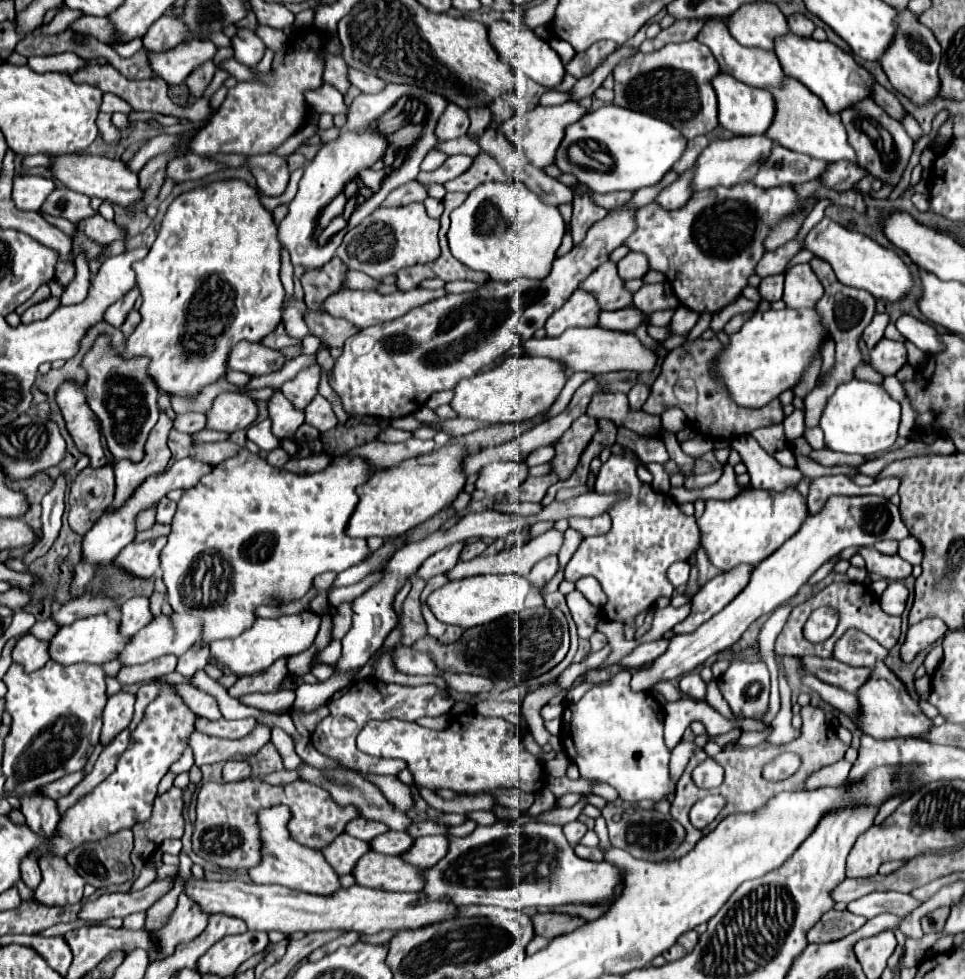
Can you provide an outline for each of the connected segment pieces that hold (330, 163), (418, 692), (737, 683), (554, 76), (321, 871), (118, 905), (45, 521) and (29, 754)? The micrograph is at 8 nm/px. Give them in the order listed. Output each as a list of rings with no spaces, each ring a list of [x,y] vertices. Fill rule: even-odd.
[[[387,83],[385,89],[379,91],[379,93],[359,93],[359,95],[351,101],[351,105],[349,105],[349,109],[347,109],[347,123],[339,129],[339,137],[333,139],[333,141],[329,141],[329,143],[323,143],[321,149],[317,151],[315,159],[305,165],[305,173],[303,173],[303,177],[301,177],[301,181],[299,181],[299,191],[297,191],[295,199],[289,203],[289,215],[279,223],[279,241],[289,249],[293,265],[305,265],[305,267],[309,267],[309,269],[317,269],[317,267],[321,267],[323,263],[331,261],[333,255],[335,255],[335,249],[341,245],[341,241],[343,241],[343,237],[345,237],[345,233],[347,233],[349,229],[353,229],[353,227],[359,225],[367,215],[371,215],[371,213],[381,205],[381,201],[383,201],[395,187],[405,185],[405,183],[417,179],[421,161],[423,161],[425,155],[427,155],[431,149],[435,149],[435,145],[439,143],[439,139],[437,139],[437,135],[433,135],[433,131],[435,131],[435,127],[437,127],[437,119],[443,115],[443,111],[445,111],[447,105],[449,105],[449,101],[447,101],[447,99],[441,99],[441,95],[437,95],[437,93],[427,93],[425,89],[409,87],[409,85],[397,85],[397,83]],[[407,95],[419,99],[419,101],[427,107],[427,111],[429,111],[429,119],[427,119],[423,137],[413,145],[413,149],[409,149],[409,155],[405,157],[405,163],[403,163],[399,169],[391,171],[391,173],[385,177],[385,181],[383,181],[383,185],[379,187],[379,191],[375,191],[369,199],[365,199],[361,205],[355,207],[353,215],[351,215],[349,221],[347,221],[347,227],[345,227],[343,231],[335,233],[325,245],[319,245],[317,239],[315,239],[315,227],[317,227],[317,221],[319,221],[321,211],[335,199],[335,195],[339,195],[339,193],[343,191],[343,187],[345,187],[349,181],[353,181],[353,179],[359,177],[359,171],[363,171],[363,169],[371,167],[375,161],[379,161],[379,159],[385,155],[387,147],[389,147],[389,141],[387,141],[383,135],[371,131],[371,123],[377,121],[383,113],[387,113],[401,97],[407,97]]]
[[[367,679],[367,681],[355,681],[343,697],[331,701],[327,707],[329,707],[331,715],[317,725],[317,729],[311,737],[317,751],[321,751],[327,757],[339,759],[343,765],[353,767],[357,771],[377,773],[377,775],[397,775],[399,771],[405,769],[405,761],[401,761],[401,759],[375,759],[375,757],[361,753],[355,747],[355,739],[357,739],[359,731],[365,727],[365,723],[369,723],[373,719],[417,721],[419,717],[425,717],[425,715],[427,717],[445,715],[453,707],[453,699],[449,697],[447,691],[443,691],[435,685],[405,687],[405,685],[395,685],[395,683],[383,683],[379,679]]]
[[[733,661],[733,665],[717,679],[717,685],[735,717],[749,717],[761,721],[767,713],[769,671],[763,661]]]
[[[493,21],[487,27],[487,33],[489,33],[489,43],[497,51],[501,61],[511,65],[515,71],[525,73],[529,79],[533,79],[535,83],[539,83],[547,89],[551,89],[563,81],[565,67],[563,67],[559,55],[555,55],[555,51],[547,45],[547,41],[537,37],[529,27],[525,27],[525,25],[515,27],[509,21]]]
[[[281,807],[265,809],[259,813],[259,825],[261,825],[261,839],[263,839],[263,861],[249,869],[249,877],[253,883],[277,883],[295,891],[313,893],[313,895],[333,895],[341,889],[339,875],[335,869],[325,861],[321,851],[313,851],[309,847],[301,847],[289,837],[287,831],[289,813]]]
[[[169,877],[163,881],[153,881],[149,887],[141,891],[127,891],[127,893],[105,893],[95,901],[87,901],[81,911],[79,919],[83,921],[103,921],[109,917],[127,917],[129,913],[147,911],[157,899],[161,899],[169,891]]]
[[[59,477],[55,481],[55,487],[43,497],[41,506],[41,522],[43,537],[35,549],[31,549],[27,553],[27,557],[23,559],[27,565],[35,559],[35,555],[45,555],[51,547],[51,543],[55,541],[59,527],[61,527],[61,515],[63,515],[63,507],[65,507],[65,489],[67,489],[67,481],[65,477]]]
[[[49,659],[41,669],[25,673],[19,663],[11,663],[3,677],[7,685],[7,711],[13,717],[11,733],[5,739],[3,773],[7,777],[5,789],[23,793],[21,813],[31,831],[41,833],[45,839],[53,837],[59,813],[53,799],[39,797],[33,791],[45,783],[61,779],[63,775],[81,771],[99,743],[101,711],[107,703],[105,673],[101,665],[61,665]]]

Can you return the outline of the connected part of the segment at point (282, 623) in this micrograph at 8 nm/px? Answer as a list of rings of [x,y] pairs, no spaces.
[[[299,613],[299,615],[281,615],[273,619],[255,619],[255,623],[245,629],[241,635],[233,639],[221,639],[211,643],[211,655],[223,661],[235,675],[251,675],[255,671],[263,671],[271,667],[277,659],[297,655],[309,649],[319,631],[321,619],[315,613]]]

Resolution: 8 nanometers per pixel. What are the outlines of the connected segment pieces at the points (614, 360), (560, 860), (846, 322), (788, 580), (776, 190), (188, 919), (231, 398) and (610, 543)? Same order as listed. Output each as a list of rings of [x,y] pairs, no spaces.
[[[589,327],[589,329],[567,329],[559,337],[545,337],[545,339],[535,339],[531,337],[527,343],[527,355],[537,355],[537,357],[549,357],[555,361],[561,361],[565,365],[567,373],[575,371],[585,371],[593,375],[609,373],[609,371],[637,371],[637,373],[647,373],[653,371],[657,363],[657,353],[649,347],[645,347],[635,333],[619,333],[619,331],[609,331],[603,327]]]
[[[499,821],[491,827],[477,827],[471,835],[467,837],[453,837],[449,835],[449,853],[445,859],[441,859],[435,867],[429,867],[423,871],[423,877],[425,877],[425,889],[423,893],[429,897],[429,899],[441,899],[443,895],[451,897],[453,903],[457,905],[497,905],[497,907],[503,907],[503,909],[513,909],[513,911],[523,911],[525,907],[539,907],[539,905],[545,905],[545,907],[555,907],[555,905],[567,905],[567,903],[587,903],[587,905],[607,905],[613,897],[615,897],[615,889],[621,885],[621,871],[617,865],[609,863],[609,861],[587,861],[587,859],[581,859],[573,853],[573,847],[567,843],[563,831],[559,825],[549,825],[549,823],[527,823],[523,827],[519,825],[513,825],[513,823],[507,823],[507,821]]]
[[[817,257],[811,261],[811,267],[817,273],[817,277],[823,283],[823,289],[825,289],[823,297],[817,301],[817,311],[821,311],[821,317],[823,317],[823,321],[825,321],[825,325],[827,325],[827,329],[829,329],[835,345],[837,345],[837,355],[835,355],[835,367],[827,375],[825,385],[821,389],[813,389],[805,397],[805,425],[807,427],[815,427],[819,423],[821,411],[823,411],[829,395],[833,395],[835,387],[839,387],[841,383],[853,379],[853,369],[861,363],[861,353],[859,353],[857,341],[859,341],[863,329],[871,323],[871,319],[875,315],[875,299],[873,299],[873,295],[869,295],[869,291],[853,289],[853,287],[847,287],[847,285],[839,283],[837,277],[833,275],[831,267],[825,261],[817,259]]]
[[[833,495],[827,499],[825,509],[821,509],[817,515],[809,515],[801,529],[787,539],[773,555],[769,555],[765,561],[761,561],[753,575],[749,585],[715,617],[705,621],[699,629],[695,629],[689,635],[675,635],[669,643],[669,649],[655,659],[651,665],[639,669],[633,673],[631,689],[633,691],[649,691],[659,681],[671,681],[675,677],[681,677],[695,667],[699,667],[703,661],[707,661],[711,655],[729,649],[743,631],[761,615],[773,613],[781,603],[789,601],[797,595],[797,591],[809,581],[809,577],[831,557],[839,555],[843,549],[859,545],[859,547],[871,547],[877,541],[883,539],[905,539],[909,535],[901,515],[899,507],[889,503],[885,497],[877,495],[863,495],[863,497],[843,497]]]
[[[741,183],[733,187],[715,187],[709,191],[699,191],[691,197],[691,201],[675,211],[667,211],[657,207],[657,203],[649,203],[637,209],[637,231],[625,241],[631,251],[641,251],[649,257],[649,265],[655,271],[661,271],[673,287],[675,297],[689,309],[697,313],[717,313],[725,305],[733,303],[741,291],[747,287],[747,279],[755,273],[755,265],[765,253],[763,239],[769,229],[785,215],[797,211],[801,199],[789,185],[779,187],[755,187],[753,183]]]
[[[179,895],[177,907],[171,913],[169,921],[159,929],[149,931],[149,935],[157,935],[157,939],[161,939],[161,951],[157,951],[157,955],[149,955],[149,961],[159,961],[173,955],[179,943],[193,941],[197,935],[203,933],[205,927],[207,915],[187,895]]]
[[[221,393],[215,397],[211,411],[207,413],[207,429],[215,431],[241,431],[247,429],[259,411],[255,401],[245,393]]]
[[[611,455],[609,461],[603,463],[595,481],[595,491],[627,493],[629,497],[609,509],[609,517],[613,521],[611,531],[601,537],[585,537],[563,573],[567,581],[574,583],[585,575],[599,579],[609,597],[607,605],[601,609],[601,615],[609,621],[621,621],[625,625],[627,639],[635,637],[635,627],[629,627],[627,623],[637,613],[651,607],[661,595],[671,597],[673,585],[667,579],[669,565],[675,561],[687,561],[699,547],[699,527],[695,517],[681,513],[673,497],[657,493],[651,489],[651,485],[639,481],[635,467],[637,461],[631,455]]]

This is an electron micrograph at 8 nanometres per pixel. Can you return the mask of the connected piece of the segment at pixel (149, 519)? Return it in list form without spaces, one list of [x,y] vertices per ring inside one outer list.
[[[157,505],[149,507],[149,511],[141,511],[141,515],[137,515],[137,531],[145,531],[145,529],[151,529],[155,525],[155,513],[157,513]]]

